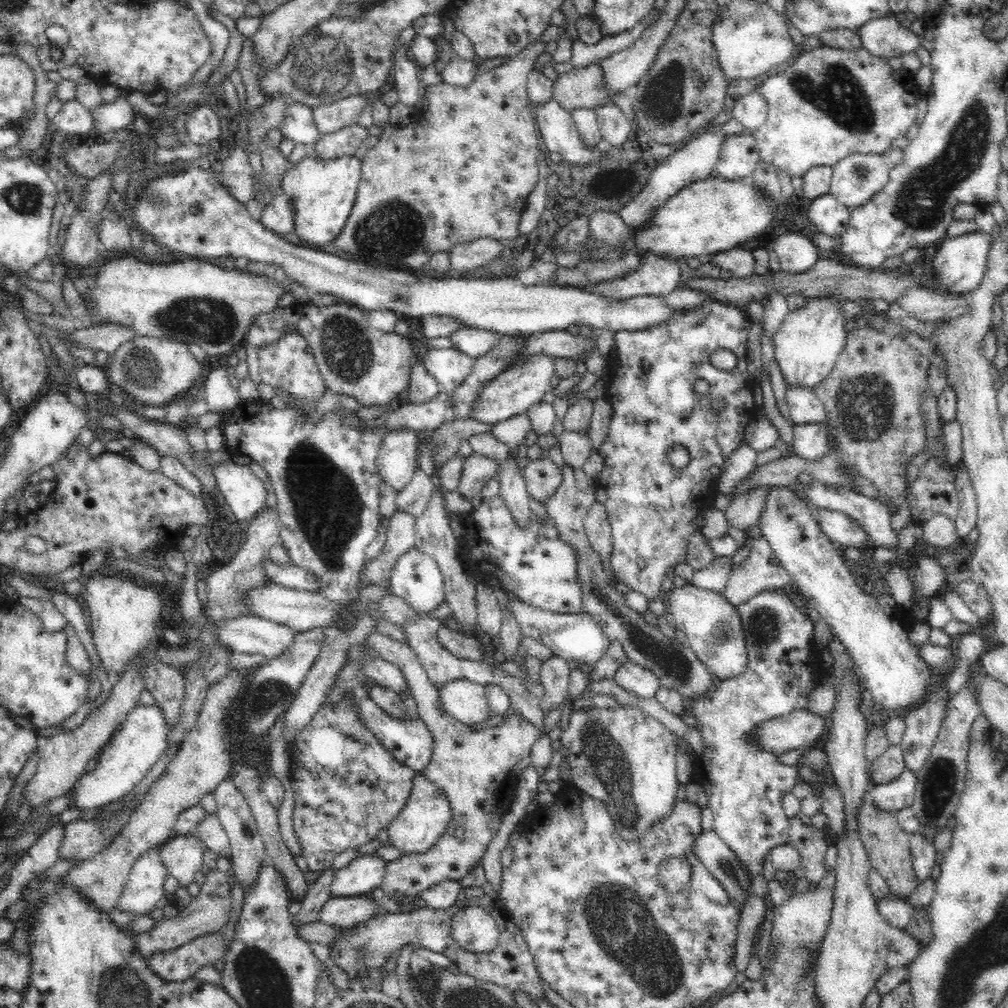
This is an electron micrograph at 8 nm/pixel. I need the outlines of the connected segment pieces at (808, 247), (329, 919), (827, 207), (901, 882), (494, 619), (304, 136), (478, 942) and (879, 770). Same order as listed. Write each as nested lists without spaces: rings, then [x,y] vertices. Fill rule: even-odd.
[[[796,232],[778,236],[770,249],[778,255],[781,270],[794,274],[807,272],[819,259],[819,249],[812,240]]]
[[[330,896],[322,904],[318,912],[318,919],[332,928],[346,930],[352,929],[361,921],[368,921],[378,910],[374,897]]]
[[[830,193],[817,196],[808,208],[808,220],[824,234],[839,238],[849,223],[850,209]]]
[[[869,792],[866,794],[865,801],[858,811],[857,821],[859,822],[859,835],[867,850],[871,868],[876,869],[878,874],[884,877],[892,896],[907,901],[912,891],[920,883],[913,871],[910,834],[902,830],[894,813],[876,808]]]
[[[477,583],[476,590],[477,622],[481,629],[492,638],[498,636],[502,620],[503,606],[497,595],[482,583]]]
[[[301,103],[288,108],[288,116],[280,129],[284,138],[293,140],[295,145],[304,144],[309,150],[321,135],[313,118],[313,108]]]
[[[467,906],[457,911],[451,921],[451,937],[472,954],[494,952],[501,938],[498,924],[481,906]]]
[[[891,745],[869,765],[869,775],[873,784],[884,784],[898,778],[904,769],[906,761],[903,750],[899,745]]]

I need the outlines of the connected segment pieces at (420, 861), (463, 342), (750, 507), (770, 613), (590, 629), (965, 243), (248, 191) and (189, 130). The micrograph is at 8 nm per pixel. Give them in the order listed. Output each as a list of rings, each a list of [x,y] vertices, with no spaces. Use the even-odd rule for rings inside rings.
[[[376,629],[369,632],[366,644],[384,660],[398,666],[402,675],[404,675],[404,680],[409,686],[410,693],[417,702],[419,717],[426,723],[426,727],[432,731],[432,736],[434,737],[433,753],[430,762],[420,773],[447,794],[452,807],[452,820],[444,834],[432,848],[420,853],[402,854],[397,860],[387,862],[380,887],[390,898],[396,899],[402,905],[407,900],[415,900],[418,892],[425,891],[427,888],[438,884],[438,882],[442,882],[442,880],[448,878],[461,879],[468,874],[468,870],[472,866],[480,864],[482,856],[486,852],[488,844],[490,844],[490,840],[494,838],[494,834],[500,828],[511,792],[519,780],[519,773],[531,765],[531,748],[536,740],[540,738],[541,733],[530,722],[523,720],[518,713],[512,713],[507,722],[494,728],[477,730],[474,727],[465,726],[444,710],[439,697],[439,690],[428,679],[426,670],[424,670],[417,654],[410,645],[390,639],[388,636],[383,636]]]
[[[462,327],[451,334],[452,346],[464,354],[476,359],[484,356],[498,342],[501,334],[482,328]]]
[[[757,487],[753,491],[734,496],[730,502],[730,508],[725,513],[728,526],[750,530],[754,525],[758,525],[766,510],[770,490],[772,487]]]
[[[779,590],[760,592],[757,596],[737,606],[741,616],[748,655],[746,670],[738,676],[719,680],[709,697],[697,698],[690,703],[689,711],[698,718],[702,728],[702,738],[706,750],[702,754],[691,752],[693,764],[700,774],[701,787],[708,797],[706,806],[713,812],[713,831],[734,851],[742,867],[748,871],[750,882],[760,874],[764,856],[771,848],[788,843],[788,816],[780,803],[780,794],[792,790],[799,779],[795,766],[778,763],[777,754],[758,751],[758,747],[748,741],[746,733],[756,731],[760,724],[793,710],[804,709],[812,691],[808,672],[803,669],[808,650],[812,646],[812,622],[802,614],[786,593]]]
[[[513,594],[507,599],[507,608],[509,608],[516,618],[519,627],[521,628],[524,637],[532,637],[545,644],[550,648],[554,655],[567,661],[574,661],[580,663],[587,663],[588,661],[594,664],[597,660],[600,660],[605,654],[610,646],[612,640],[610,640],[605,634],[600,625],[584,611],[572,613],[555,613],[552,611],[542,610],[518,600]]]
[[[978,228],[971,232],[956,237],[947,237],[942,246],[932,258],[932,270],[926,280],[926,286],[938,292],[947,292],[948,294],[969,294],[974,290],[988,270],[988,253],[991,240],[987,234],[981,232]],[[936,276],[942,283],[936,284]]]
[[[235,146],[230,155],[222,162],[220,182],[242,204],[252,199],[252,177],[250,174],[252,174],[252,168],[248,162],[248,155],[242,148]]]
[[[200,105],[198,107],[195,107],[194,110],[184,112],[186,114],[186,118],[184,120],[183,117],[183,122],[185,123],[185,128],[186,128],[186,133],[188,138],[190,139],[189,142],[193,142],[194,144],[215,144],[218,143],[218,136],[220,136],[220,122],[219,119],[217,118],[216,114],[208,108],[206,105]]]

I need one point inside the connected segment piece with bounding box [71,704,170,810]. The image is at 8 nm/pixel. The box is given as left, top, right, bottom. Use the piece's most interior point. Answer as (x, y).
(124, 760)

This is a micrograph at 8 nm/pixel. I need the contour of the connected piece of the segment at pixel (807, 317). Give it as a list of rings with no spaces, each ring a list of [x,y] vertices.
[[[814,296],[805,301],[804,306],[790,310],[780,328],[773,334],[775,360],[787,386],[809,386],[815,388],[836,364],[838,355],[846,344],[847,331],[842,301],[847,298]]]

